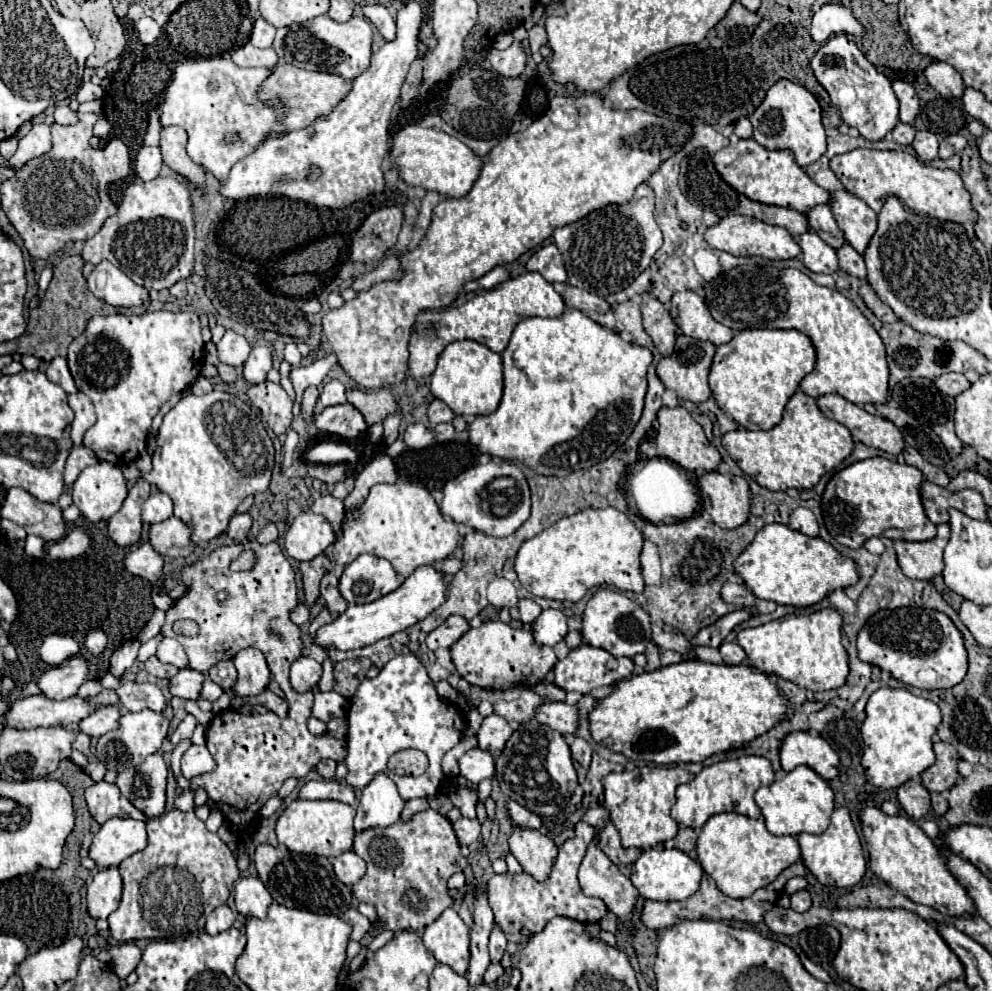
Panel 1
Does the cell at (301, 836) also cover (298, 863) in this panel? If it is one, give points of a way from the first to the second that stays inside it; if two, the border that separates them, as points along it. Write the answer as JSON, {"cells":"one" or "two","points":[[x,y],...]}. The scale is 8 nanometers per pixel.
{"cells":"two","points":[[280,845],[284,845],[288,850],[290,850],[290,852],[325,856],[326,858],[331,859]]}

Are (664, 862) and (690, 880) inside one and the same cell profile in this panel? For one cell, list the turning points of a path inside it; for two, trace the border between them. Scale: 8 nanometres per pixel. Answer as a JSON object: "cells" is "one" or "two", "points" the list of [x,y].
{"cells":"one","points":[[671,880]]}

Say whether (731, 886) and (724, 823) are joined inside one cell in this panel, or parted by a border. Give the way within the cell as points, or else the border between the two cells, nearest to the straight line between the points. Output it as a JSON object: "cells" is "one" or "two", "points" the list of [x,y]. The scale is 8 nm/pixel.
{"cells":"one","points":[[739,854]]}

